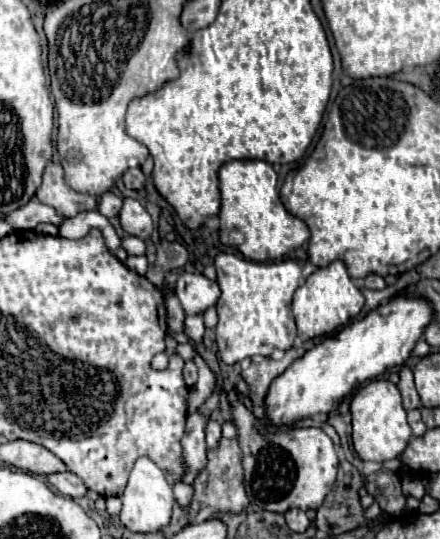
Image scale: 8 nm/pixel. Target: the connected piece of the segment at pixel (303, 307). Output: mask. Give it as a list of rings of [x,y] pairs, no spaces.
[[[334,261],[324,269],[314,271],[302,287],[296,289],[292,299],[292,313],[298,327],[298,337],[302,341],[332,333],[336,327],[346,325],[350,319],[354,319],[364,307],[364,297],[360,289],[352,283],[346,265],[342,261]]]

